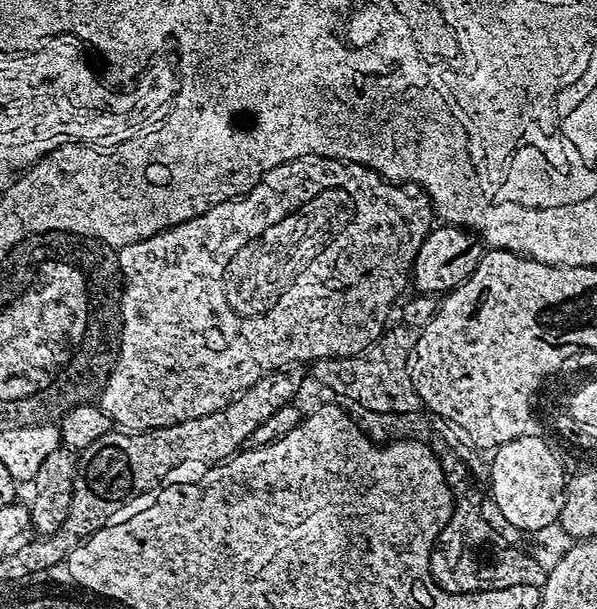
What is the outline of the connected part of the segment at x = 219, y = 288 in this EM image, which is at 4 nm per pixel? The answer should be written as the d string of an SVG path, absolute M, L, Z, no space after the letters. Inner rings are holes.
M308 155L307 157L299 157L295 161L287 161L283 165L275 165L275 169L268 171L254 187L247 192L246 195L240 195L234 199L223 201L219 205L215 205L211 209L207 209L207 213L199 213L199 217L191 217L191 221L183 221L174 227L168 227L166 231L155 233L151 237L147 237L143 241L135 241L131 245L120 248L117 252L117 260L119 261L119 269L121 270L121 278L123 286L121 289L121 351L117 355L117 363L113 367L111 377L107 381L107 385L102 389L99 396L99 406L110 420L118 428L130 431L150 431L151 429L159 429L167 425L175 425L179 421L191 421L195 417L207 417L211 413L215 413L219 409L223 409L223 405L227 405L232 399L237 399L247 389L251 389L251 385L255 385L255 381L259 381L259 377L269 375L273 371L277 371L280 367L290 367L292 363L304 363L311 365L317 359L334 359L335 357L351 357L358 355L363 349L367 349L367 345L371 345L381 336L382 331L386 330L387 324L390 322L389 310L393 307L393 302L401 295L405 283L410 282L413 262L419 253L419 245L423 245L423 241L429 236L430 231L435 226L435 212L433 202L429 199L429 195L422 187L418 187L415 183L390 183L388 179L383 178L379 173L375 173L370 167L364 167L358 163L344 163L341 159L328 159L327 157L319 157L318 155ZM251 245L255 245L257 255L253 257L255 261L259 259L259 263L255 267L251 267L251 263L247 267L231 267L237 259L237 255L243 249L249 249Z

